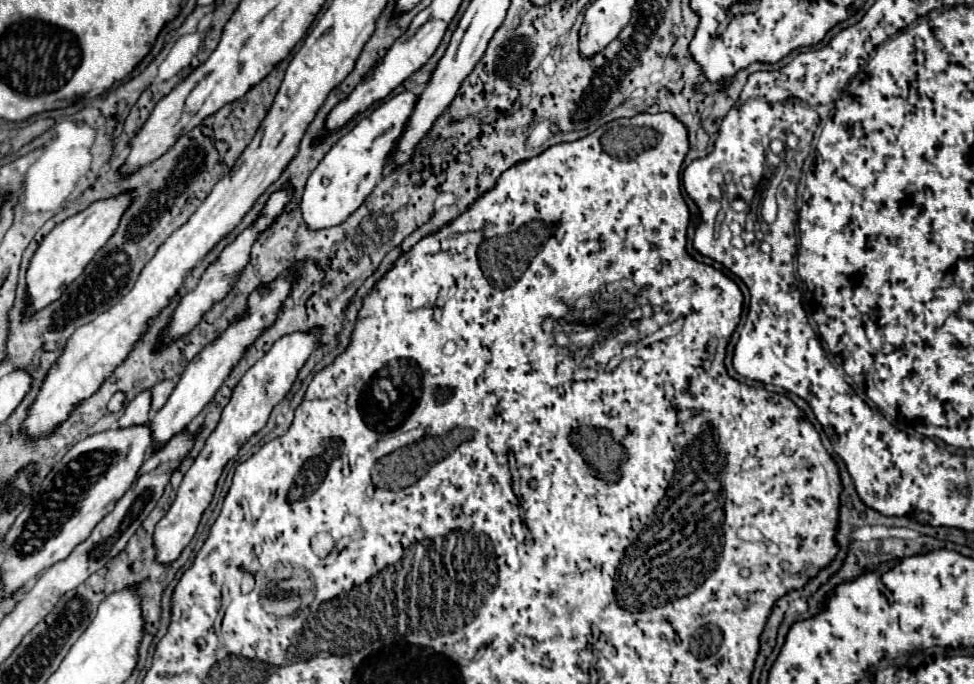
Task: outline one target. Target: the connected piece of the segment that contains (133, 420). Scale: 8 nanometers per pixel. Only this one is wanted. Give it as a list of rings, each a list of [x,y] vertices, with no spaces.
[[[145,389],[133,401],[129,401],[129,405],[123,411],[123,417],[119,419],[119,425],[129,427],[149,421],[149,409],[151,409],[151,389]]]

